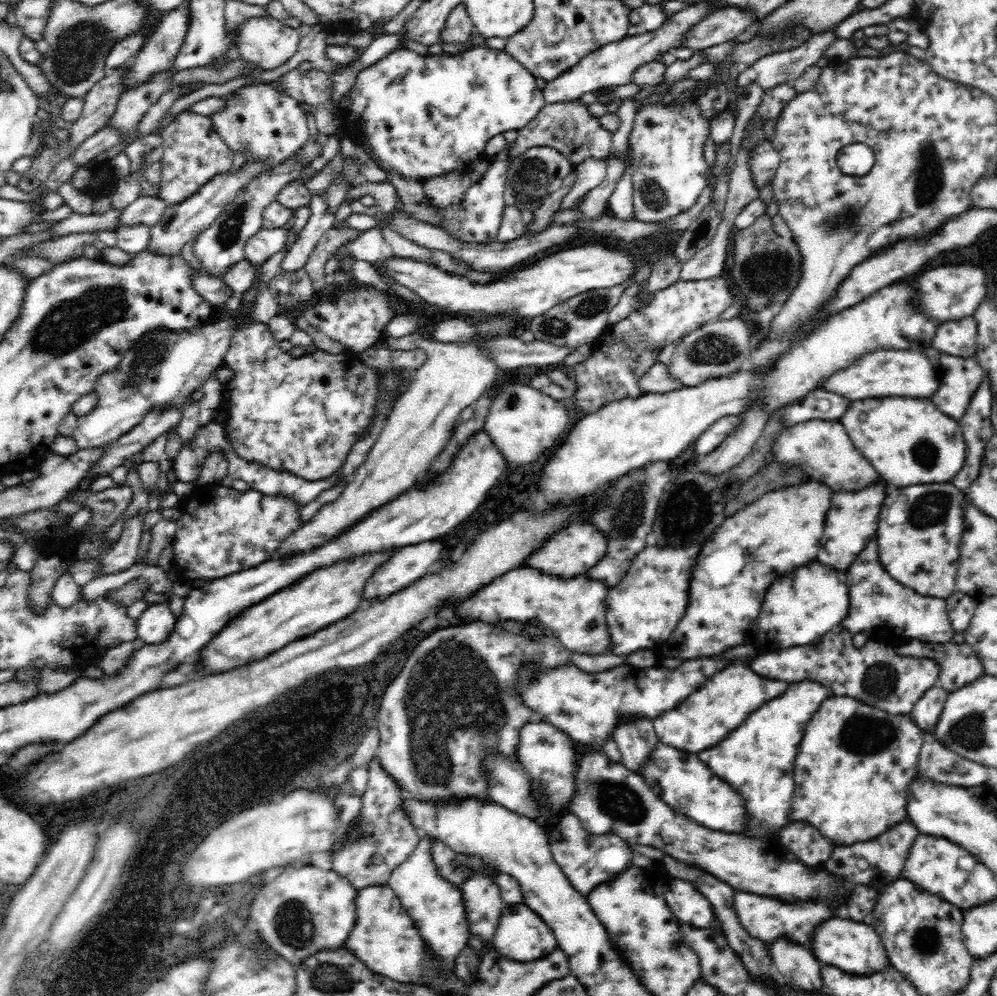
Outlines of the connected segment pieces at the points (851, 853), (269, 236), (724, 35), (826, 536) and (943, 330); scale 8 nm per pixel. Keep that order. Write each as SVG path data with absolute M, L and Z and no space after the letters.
M902 821L893 826L889 831L883 832L875 839L857 842L851 845L836 846L831 852L829 860L823 862L821 867L847 882L854 885L864 885L876 891L877 895L883 893L892 882L902 878L908 850L912 848L914 840L918 836L918 830L910 821Z
M290 225L271 229L261 228L246 241L244 247L245 259L250 263L264 264L274 254L285 248L289 232Z
M726 6L692 24L681 47L692 50L707 49L729 40L735 40L755 20L740 9Z
M880 482L880 484L868 486L858 492L852 492L852 490L842 492L832 489L830 498L832 500L830 500L830 508L826 514L817 560L826 566L844 571L877 534L876 526L879 526L879 515L885 501L884 498L886 498L886 486Z
M973 316L942 323L932 338L932 347L940 352L962 358L977 354L977 324Z

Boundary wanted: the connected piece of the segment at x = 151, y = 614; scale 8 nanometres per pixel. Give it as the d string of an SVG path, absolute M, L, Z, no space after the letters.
M168 605L150 606L137 618L137 638L146 645L163 643L176 628L177 617Z

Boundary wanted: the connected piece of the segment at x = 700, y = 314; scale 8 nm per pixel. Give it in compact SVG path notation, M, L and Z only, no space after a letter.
M712 276L704 280L679 279L672 285L651 292L644 307L630 312L615 324L610 324L591 345L589 356L571 366L574 372L574 406L585 416L598 412L602 406L620 400L636 400L646 396L642 391L642 376L656 364L658 355L668 344L682 342L686 335L720 318L720 314L735 303L735 295L725 277Z

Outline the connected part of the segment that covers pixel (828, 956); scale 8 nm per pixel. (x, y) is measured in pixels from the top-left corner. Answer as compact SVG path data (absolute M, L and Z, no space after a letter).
M844 917L832 918L816 928L813 938L813 955L826 966L839 968L848 974L869 977L885 971L891 961L883 940L875 929L866 922L858 923Z

